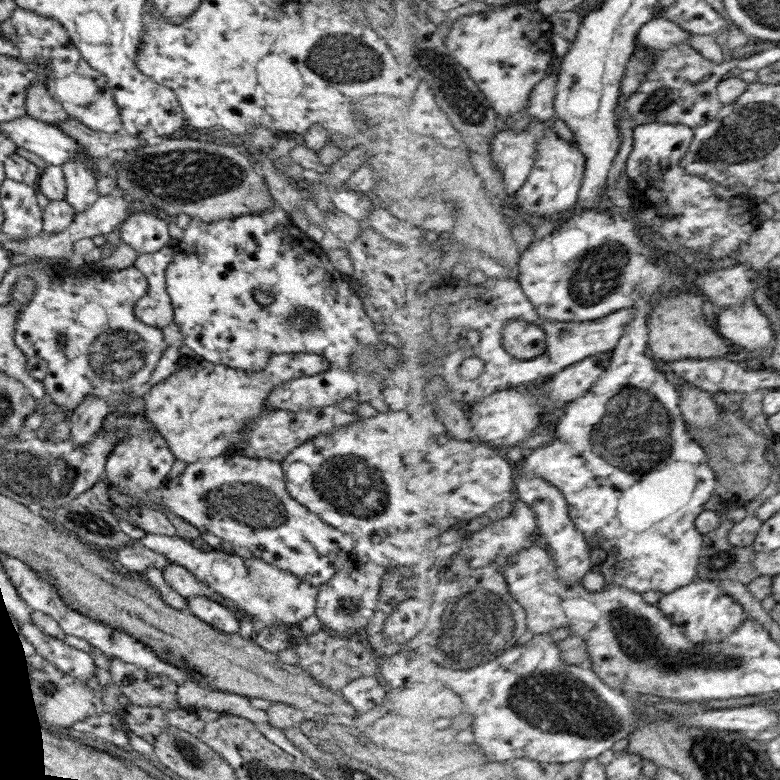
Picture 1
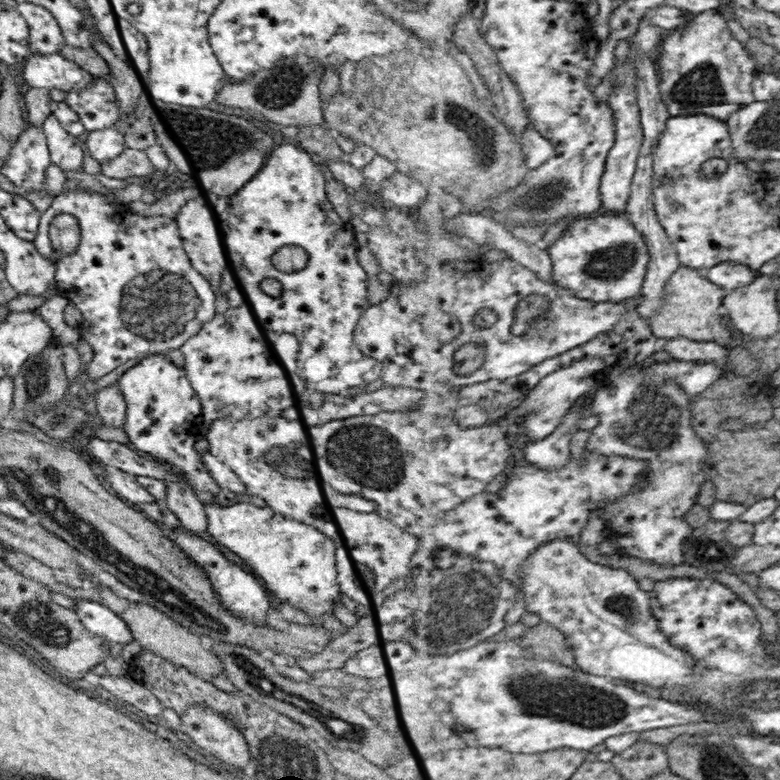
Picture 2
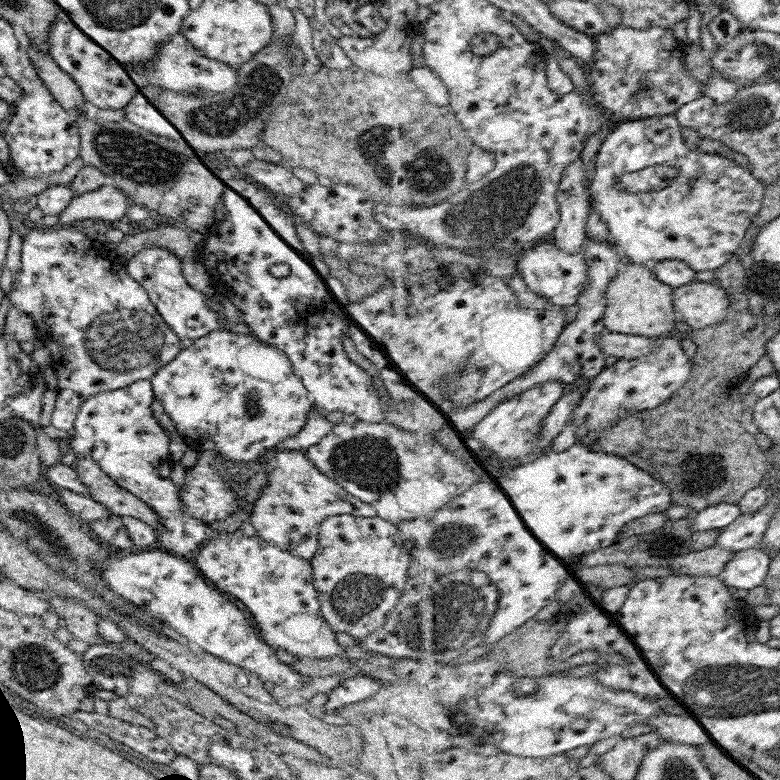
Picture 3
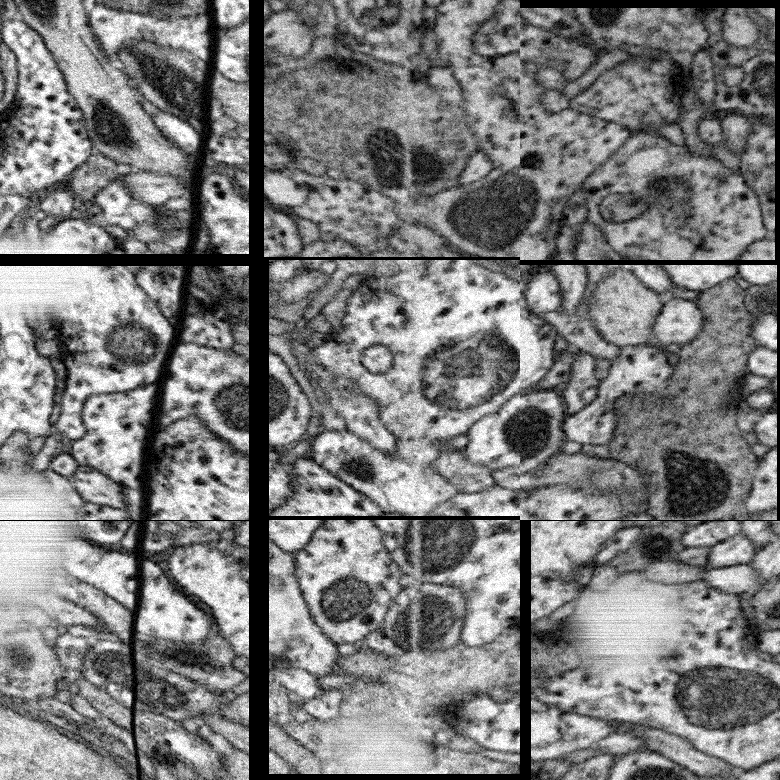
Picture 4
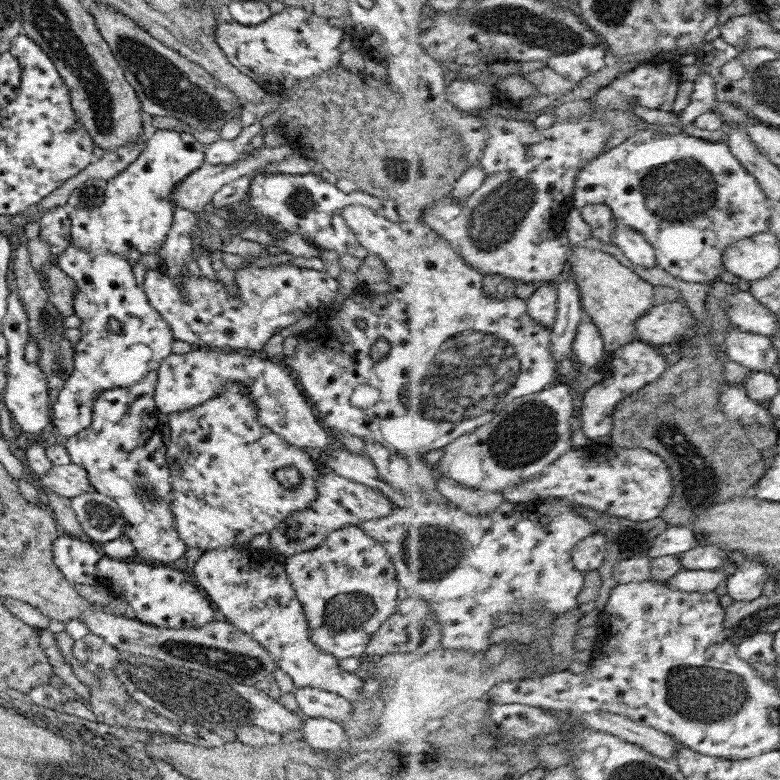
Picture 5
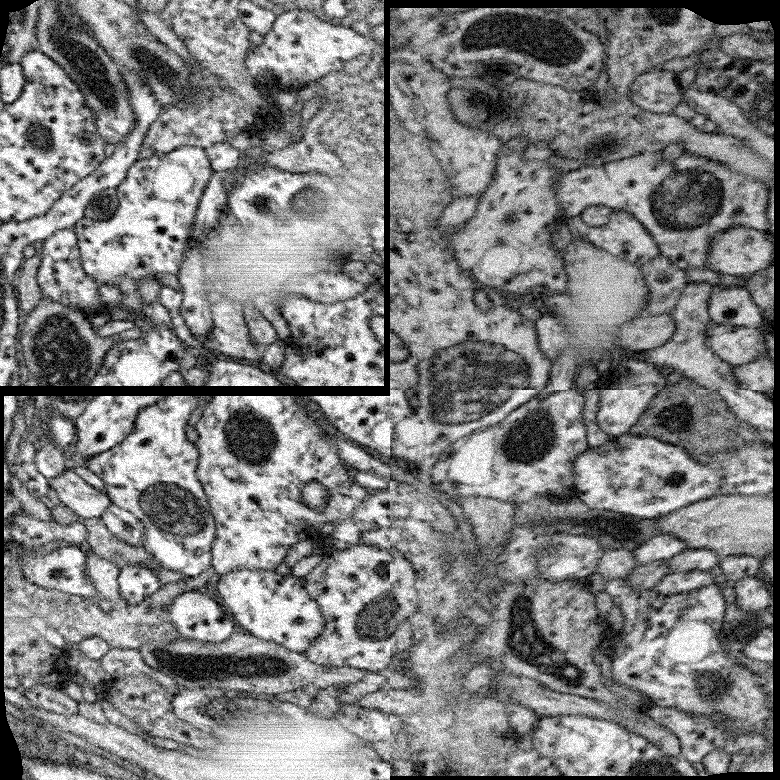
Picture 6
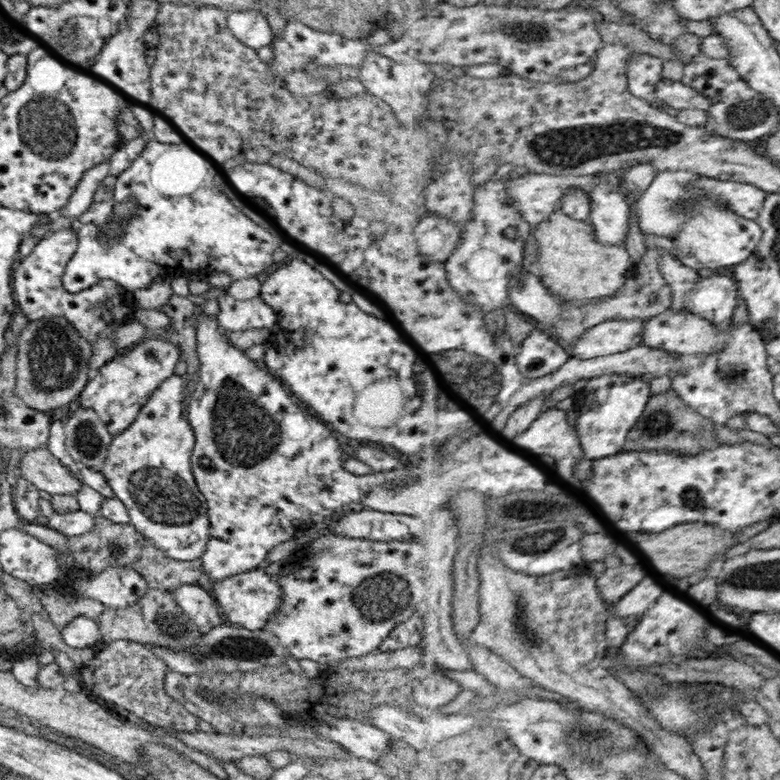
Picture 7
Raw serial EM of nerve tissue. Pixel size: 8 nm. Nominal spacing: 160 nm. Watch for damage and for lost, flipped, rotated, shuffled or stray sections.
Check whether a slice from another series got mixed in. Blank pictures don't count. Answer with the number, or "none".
none

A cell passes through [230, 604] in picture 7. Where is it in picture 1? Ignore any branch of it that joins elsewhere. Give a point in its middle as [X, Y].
[269, 596]

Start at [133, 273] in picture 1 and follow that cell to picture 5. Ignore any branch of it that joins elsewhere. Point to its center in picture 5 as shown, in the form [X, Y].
[106, 290]

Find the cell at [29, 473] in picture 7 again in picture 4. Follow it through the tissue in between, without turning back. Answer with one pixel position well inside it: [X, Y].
[93, 487]

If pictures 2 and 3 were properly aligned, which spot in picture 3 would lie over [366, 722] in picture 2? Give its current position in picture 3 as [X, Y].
[356, 744]

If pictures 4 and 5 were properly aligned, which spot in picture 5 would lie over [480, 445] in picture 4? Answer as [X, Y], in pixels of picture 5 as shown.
[476, 450]

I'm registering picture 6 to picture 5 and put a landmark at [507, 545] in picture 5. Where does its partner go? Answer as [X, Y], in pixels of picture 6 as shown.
[520, 543]

